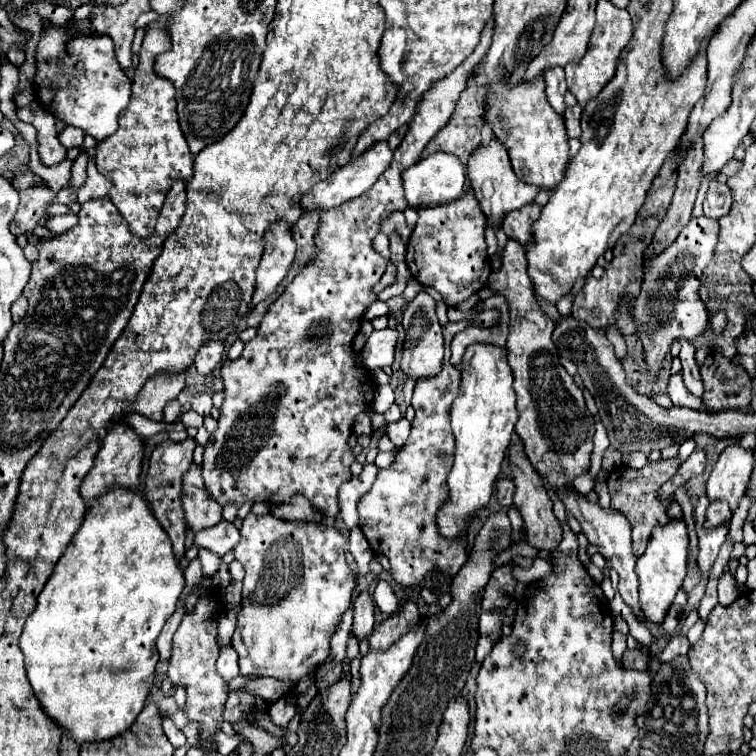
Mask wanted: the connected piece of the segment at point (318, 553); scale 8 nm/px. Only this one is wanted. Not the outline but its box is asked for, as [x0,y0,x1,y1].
[231,515,355,685]

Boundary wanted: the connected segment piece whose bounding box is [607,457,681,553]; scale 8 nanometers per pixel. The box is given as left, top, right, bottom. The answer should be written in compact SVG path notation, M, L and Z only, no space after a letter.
M679 457L673 459L661 459L661 461L649 461L645 467L641 469L631 469L631 467L615 467L609 477L607 477L607 485L609 485L609 493L611 493L611 507L615 507L617 511L621 511L629 523L631 523L631 537L633 537L633 551L635 553L645 553L649 537L653 533L653 529L663 527L671 521L669 517L669 509L675 503L675 497L667 497L663 499L659 495L659 489L663 483L667 483L677 467L679 467Z

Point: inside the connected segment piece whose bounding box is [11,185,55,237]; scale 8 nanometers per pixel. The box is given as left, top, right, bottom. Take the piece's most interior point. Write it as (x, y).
(34, 200)

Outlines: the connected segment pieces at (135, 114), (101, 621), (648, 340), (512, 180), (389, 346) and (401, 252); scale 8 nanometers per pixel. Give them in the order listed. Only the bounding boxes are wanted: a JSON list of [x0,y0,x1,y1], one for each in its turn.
[[95,17,193,237],[21,487,185,745],[633,217,719,383],[467,137,539,223],[361,329,397,369],[389,233,405,263]]

